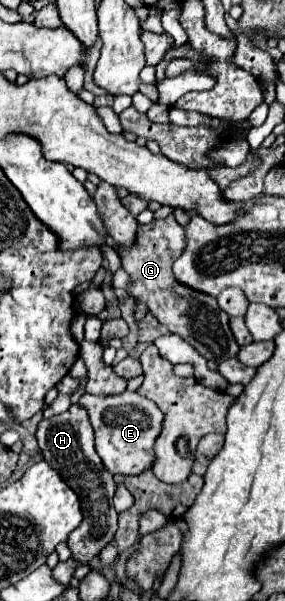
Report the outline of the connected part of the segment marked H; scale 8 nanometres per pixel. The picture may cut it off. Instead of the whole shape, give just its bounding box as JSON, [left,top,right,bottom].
[35,404,117,562]

